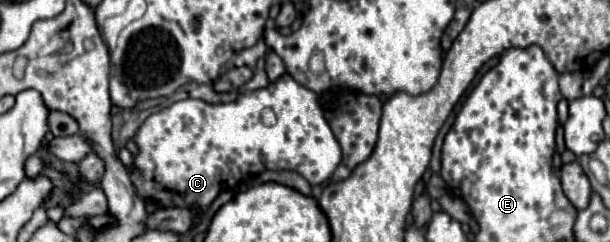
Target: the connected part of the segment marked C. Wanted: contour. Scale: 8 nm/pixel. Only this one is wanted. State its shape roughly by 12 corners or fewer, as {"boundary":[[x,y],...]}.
{"boundary":[[285,73],[233,103],[177,101],[137,131],[131,181],[207,211],[266,169],[323,183],[341,149]]}

